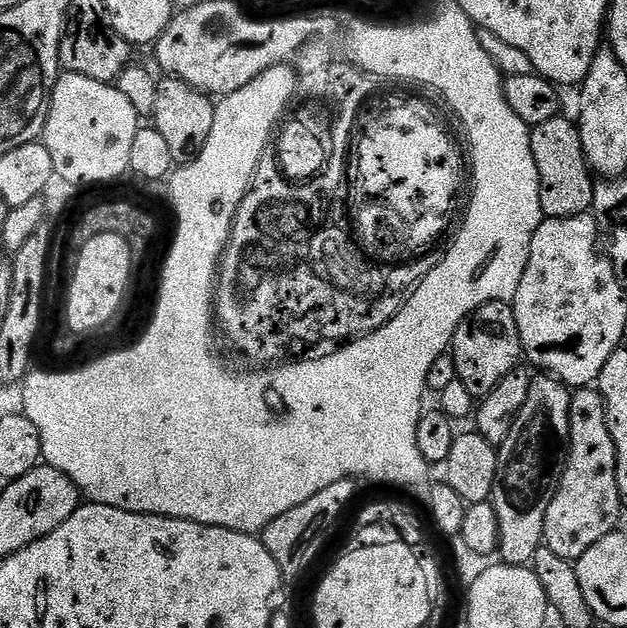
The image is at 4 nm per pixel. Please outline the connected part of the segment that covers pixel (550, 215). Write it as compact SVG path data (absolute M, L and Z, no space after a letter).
M559 117L536 125L530 133L532 157L536 157L536 173L540 177L540 205L547 219L567 219L587 214L594 206L595 176L586 161L578 124Z

